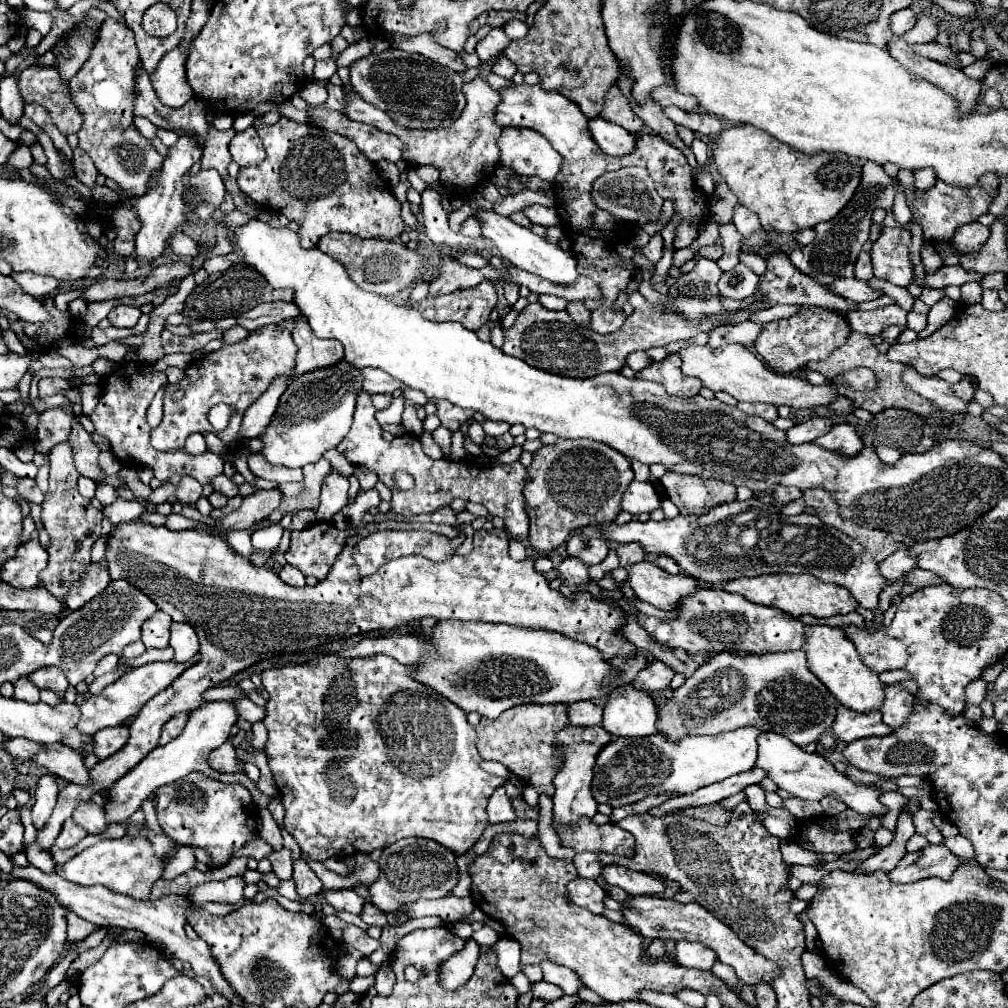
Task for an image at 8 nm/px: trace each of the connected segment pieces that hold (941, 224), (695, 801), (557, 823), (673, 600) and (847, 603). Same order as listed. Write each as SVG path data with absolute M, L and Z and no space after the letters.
M995 175L981 177L981 181L971 189L969 187L965 187L965 189L951 187L951 185L945 185L941 179L937 179L935 187L915 193L915 201L911 205L913 221L923 227L925 241L929 241L929 243L951 241L957 227L961 227L965 223L973 223L973 221L977 221L979 215L989 211L989 205L993 201L993 197L997 195L997 187L999 187L999 179Z
M753 767L751 771L745 771L745 773L733 775L733 777L725 779L725 781L707 785L707 787L703 787L703 789L697 789L695 793L671 797L671 799L667 799L663 805L651 809L651 815L655 815L655 817L665 817L667 813L681 811L681 809L687 809L687 807L713 805L713 803L717 803L717 801L721 801L721 799L725 799L725 797L731 797L731 795L739 793L739 791L741 791L743 787L747 787L747 785L761 783L765 777L767 777L767 773L765 773L763 769Z
M567 725L563 731L557 735L557 745L563 749L563 765L559 773L555 775L555 795L553 795L553 829L561 829L565 825L577 825L577 821L585 817L593 817L597 813L597 803L591 795L591 779L593 779L593 763L595 755L603 745L613 741L613 735L607 733L603 727L593 725L593 727L573 727Z
M639 561L635 565L627 565L625 569L627 583L635 591L637 599L663 611L675 609L681 597L693 593L699 587L693 577L687 577L683 573L665 573L651 561Z
M761 575L761 577L739 577L733 581L727 581L723 585L725 591L729 593L739 593L747 601L765 605L765 607L775 607L781 609L793 617L801 615L813 615L813 617L833 617L833 615L845 615L851 613L859 607L859 603L853 599L853 595L839 585L833 583L823 583L815 579L813 575Z

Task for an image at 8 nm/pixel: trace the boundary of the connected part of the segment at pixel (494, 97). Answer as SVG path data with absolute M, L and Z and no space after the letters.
M501 55L491 57L486 61L486 67L469 83L465 83L462 87L463 94L466 98L466 106L461 113L459 119L455 119L455 123L451 123L449 127L443 129L405 129L401 125L397 125L385 111L365 103L357 93L347 93L347 117L359 123L367 123L373 125L385 133L397 135L407 149L403 149L403 159L409 165L431 165L437 167L441 173L441 181L449 183L449 185L457 185L457 187L475 187L481 179L487 179L493 169L499 163L499 147L497 147L497 139L501 129L495 125L495 107L499 103L499 93L495 89L491 89L485 79L481 75L488 75L495 61Z

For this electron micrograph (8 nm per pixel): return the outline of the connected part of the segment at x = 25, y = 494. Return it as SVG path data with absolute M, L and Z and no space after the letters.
M25 485L25 487L17 487L19 495L25 499L25 501L33 501L33 503L41 503L41 491L35 489L35 485Z

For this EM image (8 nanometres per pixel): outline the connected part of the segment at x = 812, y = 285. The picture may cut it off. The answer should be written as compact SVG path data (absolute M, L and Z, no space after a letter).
M777 251L773 255L767 257L767 271L759 281L759 291L765 293L765 301L763 303L799 303L799 305L815 305L815 307L825 307L837 313L847 313L849 311L849 303L843 297L835 297L835 293L827 293L825 287L821 287L817 281L813 281L811 277L799 273L799 269L795 269L791 265L791 261L787 259L785 253Z

